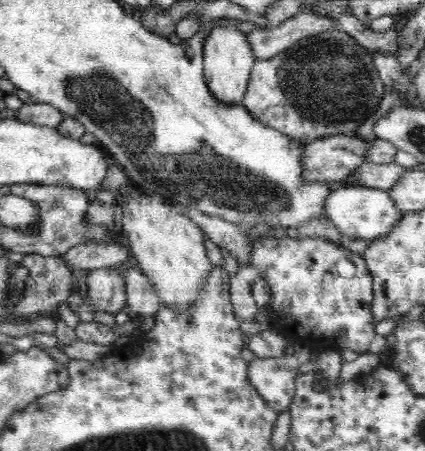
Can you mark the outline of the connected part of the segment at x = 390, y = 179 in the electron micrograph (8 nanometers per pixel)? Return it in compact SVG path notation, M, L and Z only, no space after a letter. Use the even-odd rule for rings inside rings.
M365 161L354 173L350 174L347 183L388 191L405 170L395 163L380 165ZM355 175L359 175L359 179L355 180Z

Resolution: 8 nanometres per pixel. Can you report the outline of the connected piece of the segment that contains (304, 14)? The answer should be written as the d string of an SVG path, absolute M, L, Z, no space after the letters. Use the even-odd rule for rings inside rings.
M302 10L276 28L268 26L267 29L255 30L246 37L256 59L268 60L296 41L334 30L340 30L340 26L332 18L318 17L317 14Z

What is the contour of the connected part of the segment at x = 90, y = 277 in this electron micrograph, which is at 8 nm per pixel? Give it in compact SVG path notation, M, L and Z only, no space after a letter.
M105 266L94 269L92 272L84 272L86 286L88 286L88 302L82 302L76 310L80 322L92 322L96 320L96 310L112 312L113 314L124 310L127 306L126 283L122 269Z

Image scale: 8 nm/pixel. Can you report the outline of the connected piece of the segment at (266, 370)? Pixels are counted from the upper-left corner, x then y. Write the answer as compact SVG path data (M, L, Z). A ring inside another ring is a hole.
M284 355L274 359L256 357L248 365L248 379L259 396L278 412L289 411L298 375L296 356Z

